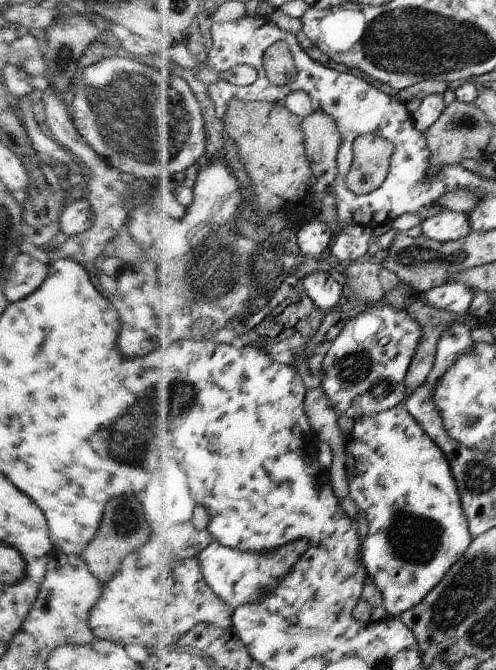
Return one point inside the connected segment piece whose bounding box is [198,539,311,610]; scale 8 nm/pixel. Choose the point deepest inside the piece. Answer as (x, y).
(239, 578)

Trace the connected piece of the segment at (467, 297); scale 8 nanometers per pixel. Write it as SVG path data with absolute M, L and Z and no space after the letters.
M448 281L422 293L420 298L428 306L464 316L472 308L476 292L465 284Z

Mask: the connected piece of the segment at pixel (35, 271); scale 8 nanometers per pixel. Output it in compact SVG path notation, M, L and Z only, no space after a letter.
M20 253L15 258L5 284L6 298L11 303L26 298L42 286L42 283L48 278L48 273L49 265L26 253Z

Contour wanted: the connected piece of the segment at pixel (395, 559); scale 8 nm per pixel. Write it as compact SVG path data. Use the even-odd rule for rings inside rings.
M405 404L355 420L354 430L346 440L351 497L366 513L370 526L363 544L363 561L369 576L383 592L388 613L400 617L444 578L472 542L452 463L421 423L406 410Z

